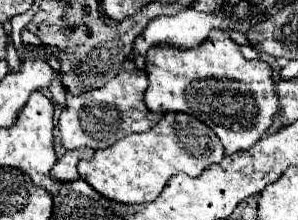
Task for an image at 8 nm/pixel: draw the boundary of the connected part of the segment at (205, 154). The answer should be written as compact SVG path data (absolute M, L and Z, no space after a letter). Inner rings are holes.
M169 112L151 130L125 136L109 148L97 152L89 148L77 148L65 152L65 156L61 156L55 162L51 176L55 180L65 180L65 182L73 182L81 176L105 198L113 198L115 202L125 202L125 204L139 204L155 200L173 174L185 172L187 176L199 176L207 166L221 162L223 156L225 156L223 146L215 138L213 130L209 130L209 126L205 126L201 120L189 114ZM77 162L79 162L79 174L77 174Z

